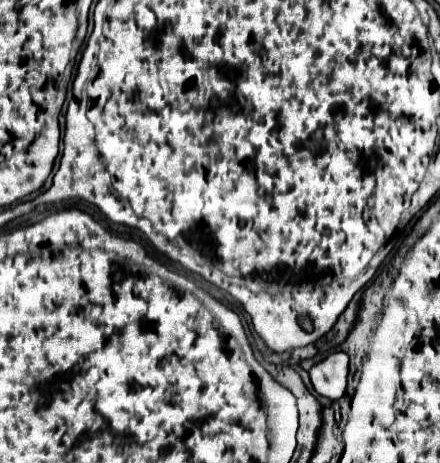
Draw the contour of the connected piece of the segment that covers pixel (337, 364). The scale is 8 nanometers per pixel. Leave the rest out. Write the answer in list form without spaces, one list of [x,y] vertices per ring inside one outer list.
[[[336,352],[312,366],[310,380],[320,396],[328,400],[340,400],[348,386],[348,354]]]

